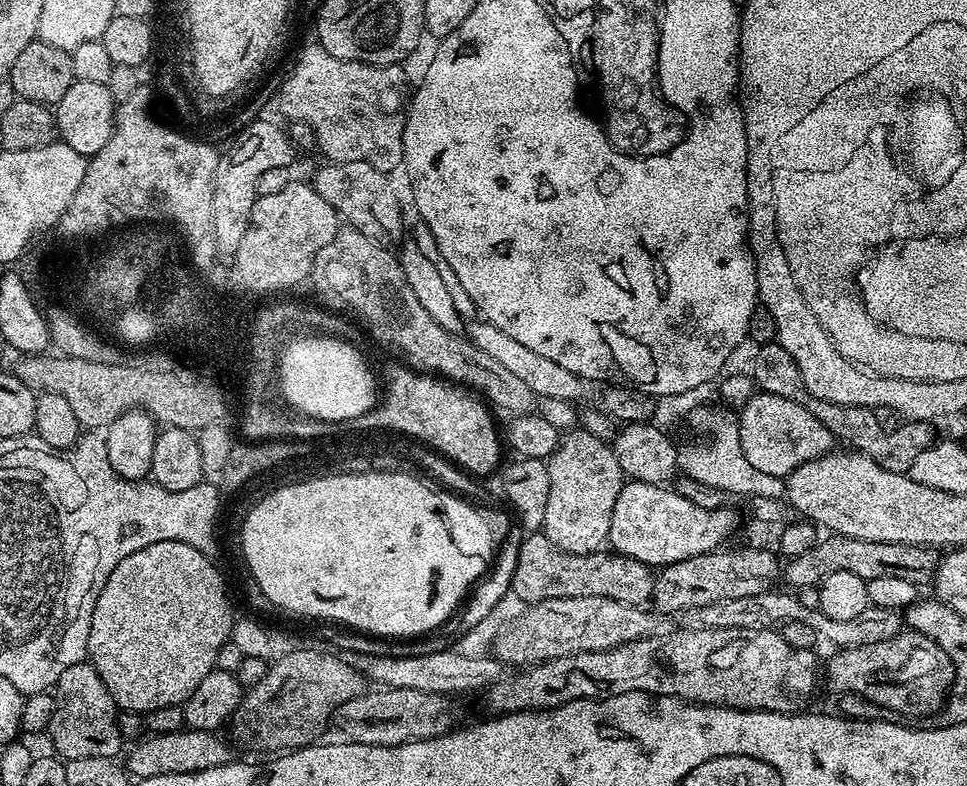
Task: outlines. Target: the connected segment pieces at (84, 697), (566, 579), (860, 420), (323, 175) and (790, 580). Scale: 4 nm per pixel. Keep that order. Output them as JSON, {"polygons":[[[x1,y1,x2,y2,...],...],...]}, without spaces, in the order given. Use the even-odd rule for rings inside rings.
{"polygons":[[[91,662,75,664,62,670,58,681,58,699,54,718,50,722,46,736,52,739,55,755,65,761,78,758,119,757,122,739,117,720,118,709,110,690,98,678]],[[542,534,525,535,518,552,517,569,514,570,511,595,521,600,521,605,537,604,550,598,614,598,618,602,644,606,652,600,656,576,649,565,638,562,619,552,601,550,590,554,570,554]],[[762,344,755,351,756,357,752,360,750,375,759,391,778,394,782,398,790,398,794,402,806,405,810,414,814,414,814,418,818,418,822,426,831,430,837,441,845,440,848,443,845,445,849,449,870,457,874,462,878,462,878,466,891,472,907,474,910,466,914,466,914,458,918,458,918,454,922,454,922,450,926,450,934,442,933,425,923,420,908,420,901,428,887,432,876,417,879,415,871,408,856,408,852,404,834,404,822,398,814,398,806,390,794,358,790,358,790,354,786,354,786,350,782,350,780,344]],[[361,160,324,162,324,165,310,177,312,189,322,194,322,198,326,198,330,206,334,206,337,216,347,227,366,234,366,238,379,244,396,246,405,239,403,236,406,236,406,224,404,228,404,212,400,209,400,200,388,180,391,179,385,173,370,166,370,162]],[[835,534,825,535,816,545,804,554,791,557,782,568,782,580,792,590,814,588,819,586,830,574,838,574,838,570,850,570,850,574,858,574,858,578,870,581,882,578,882,574,903,578,906,582,914,582,918,586,931,585,936,578,936,571,942,559,935,548,927,548,921,544,899,544,898,542,866,542,862,538,850,538]]]}

